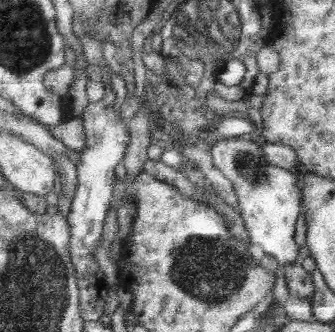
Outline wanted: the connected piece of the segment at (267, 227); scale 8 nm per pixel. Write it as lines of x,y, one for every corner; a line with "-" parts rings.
238,137
226,139
211,144
210,152
215,166
233,183
251,243
259,244
266,255
274,257
279,263
276,269
278,281
271,291
271,297
275,303
280,303
285,296
290,295
286,267
301,260
294,233
302,215
302,187
295,171
268,163
261,140
260,137
255,141

